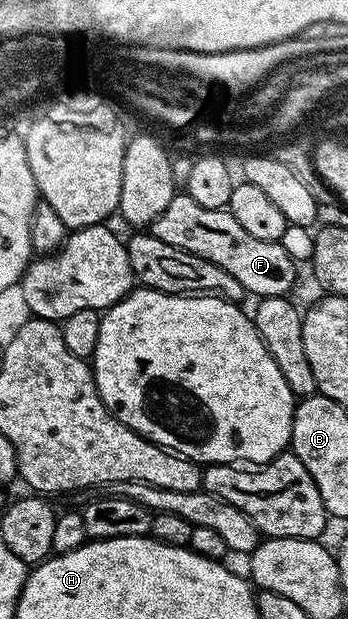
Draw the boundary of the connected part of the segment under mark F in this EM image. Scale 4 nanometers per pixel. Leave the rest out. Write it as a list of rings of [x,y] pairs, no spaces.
[[[184,191],[178,192],[171,203],[167,203],[167,211],[153,221],[151,231],[155,239],[163,239],[163,243],[171,243],[171,247],[199,255],[215,263],[215,267],[223,267],[223,271],[228,271],[243,283],[246,294],[253,296],[254,293],[257,299],[286,296],[297,277],[298,266],[291,255],[283,251],[280,241],[254,239],[239,227],[235,215],[231,215],[228,208],[199,207],[199,203]]]

